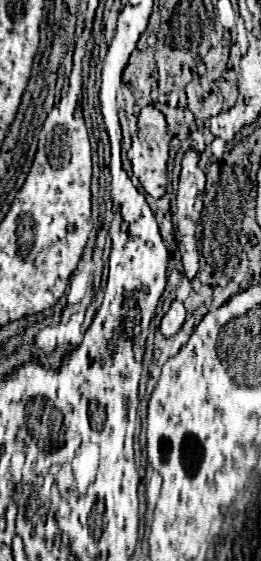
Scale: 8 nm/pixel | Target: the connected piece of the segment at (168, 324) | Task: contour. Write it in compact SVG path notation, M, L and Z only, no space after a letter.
M184 306L182 308L176 308L176 310L180 311L168 310L161 320L159 329L166 338L172 336L172 334L176 334L185 322L187 312L184 310Z

